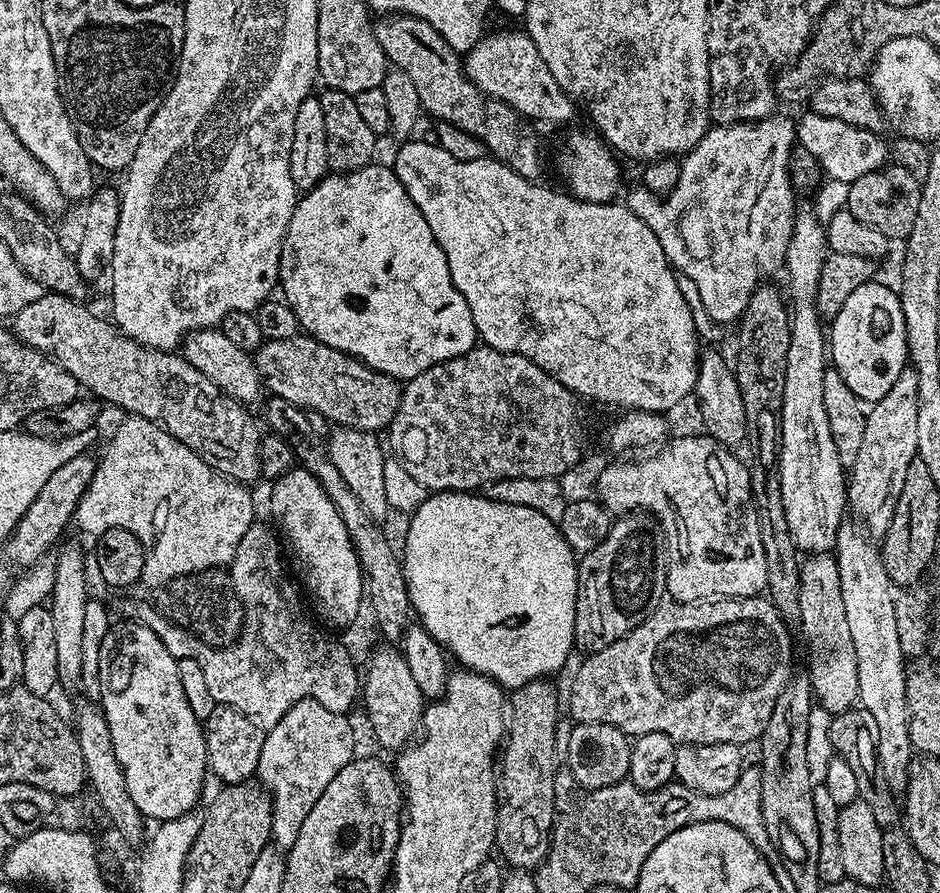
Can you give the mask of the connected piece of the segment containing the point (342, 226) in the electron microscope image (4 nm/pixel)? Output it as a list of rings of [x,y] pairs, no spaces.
[[[373,162],[357,172],[349,172],[341,176],[332,174],[321,180],[319,184],[309,187],[308,193],[305,196],[303,193],[299,197],[296,213],[292,215],[292,221],[288,227],[286,244],[290,249],[290,256],[292,252],[293,258],[296,259],[296,272],[300,275],[300,284],[304,287],[305,298],[308,299],[308,312],[312,315],[311,335],[334,350],[344,352],[348,356],[355,356],[357,360],[367,364],[376,372],[391,376],[397,382],[407,382],[413,380],[418,374],[430,370],[430,366],[441,364],[450,358],[458,358],[469,352],[471,348],[477,347],[478,333],[472,310],[463,293],[456,288],[452,280],[448,254],[436,240],[430,222],[426,220],[422,210],[418,208],[395,171],[391,167],[379,168],[378,165],[379,163]]]

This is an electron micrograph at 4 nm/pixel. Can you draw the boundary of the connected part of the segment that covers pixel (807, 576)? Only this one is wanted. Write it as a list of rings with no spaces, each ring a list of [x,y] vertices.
[[[812,554],[802,560],[798,564],[798,600],[802,602],[802,632],[808,635],[806,675],[812,683],[812,694],[819,707],[828,712],[851,712],[857,707],[860,699],[860,678],[854,642],[850,638],[850,626],[846,622],[842,606],[842,586],[836,556]]]

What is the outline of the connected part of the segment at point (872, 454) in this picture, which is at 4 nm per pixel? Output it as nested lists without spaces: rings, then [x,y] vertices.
[[[909,366],[890,386],[890,394],[875,401],[867,409],[868,422],[859,452],[855,455],[854,480],[848,485],[848,503],[864,519],[872,536],[884,536],[892,528],[892,519],[897,519],[898,507],[904,496],[907,471],[919,450],[918,432],[922,423],[919,412],[918,374]]]

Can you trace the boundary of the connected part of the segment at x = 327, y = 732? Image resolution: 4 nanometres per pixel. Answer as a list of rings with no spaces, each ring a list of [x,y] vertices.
[[[309,698],[290,706],[290,710],[273,723],[276,725],[267,729],[260,768],[268,771],[270,779],[280,780],[278,804],[284,807],[286,819],[295,821],[303,817],[322,790],[353,760],[352,747],[356,740],[352,737],[352,724],[344,715],[343,711],[328,708],[323,699]]]

